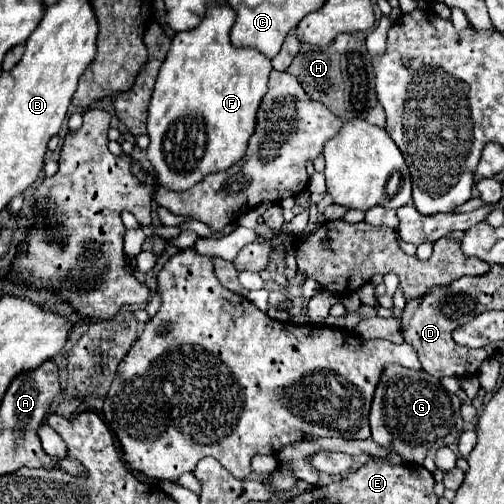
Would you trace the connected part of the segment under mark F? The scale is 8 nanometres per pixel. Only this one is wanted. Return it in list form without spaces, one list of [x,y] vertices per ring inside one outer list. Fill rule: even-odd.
[[[209,6],[205,20],[201,20],[195,30],[181,32],[173,38],[165,64],[159,70],[155,92],[149,102],[147,134],[151,144],[147,146],[147,160],[157,174],[157,184],[169,190],[189,190],[205,176],[231,168],[245,156],[249,138],[255,132],[257,110],[267,94],[271,60],[253,48],[235,48],[229,40],[233,22],[235,12],[229,6]]]

